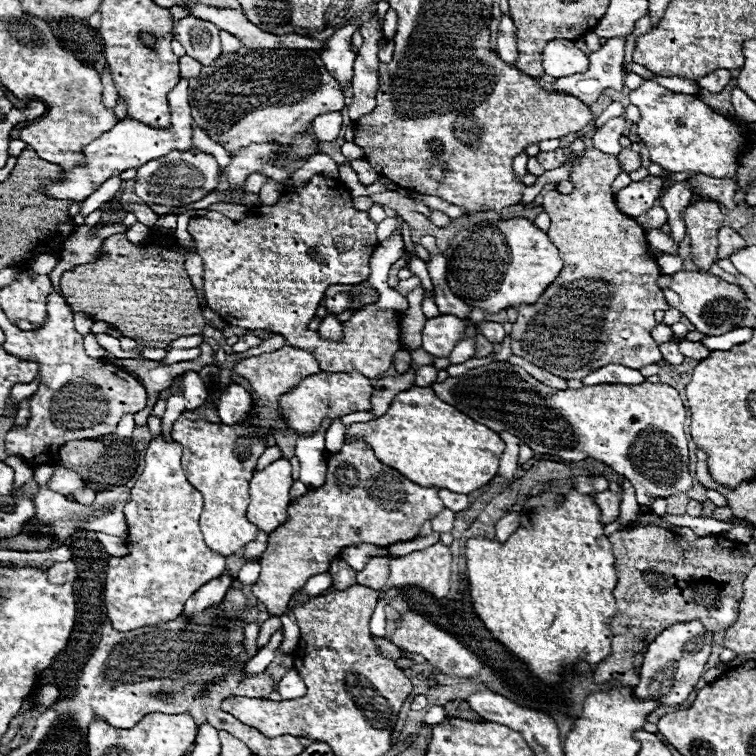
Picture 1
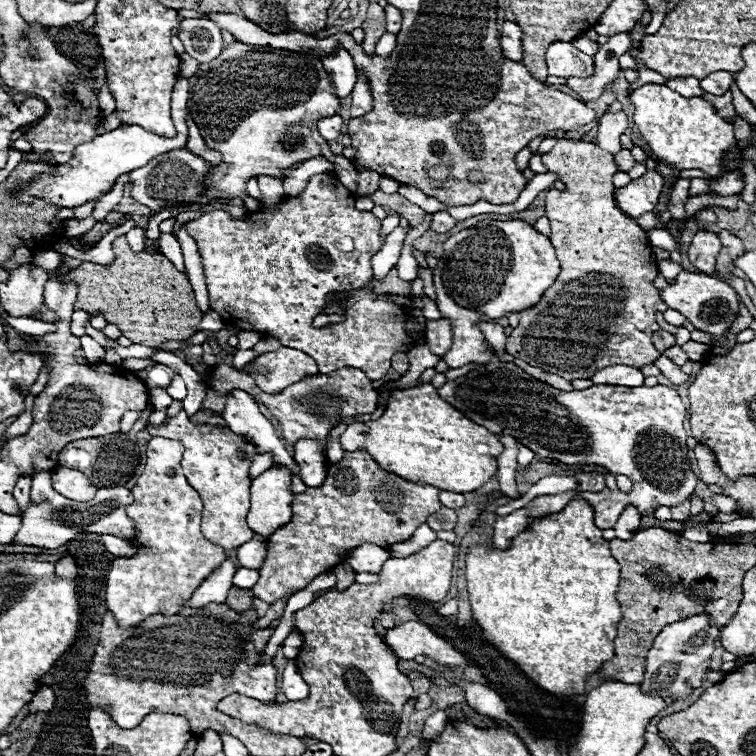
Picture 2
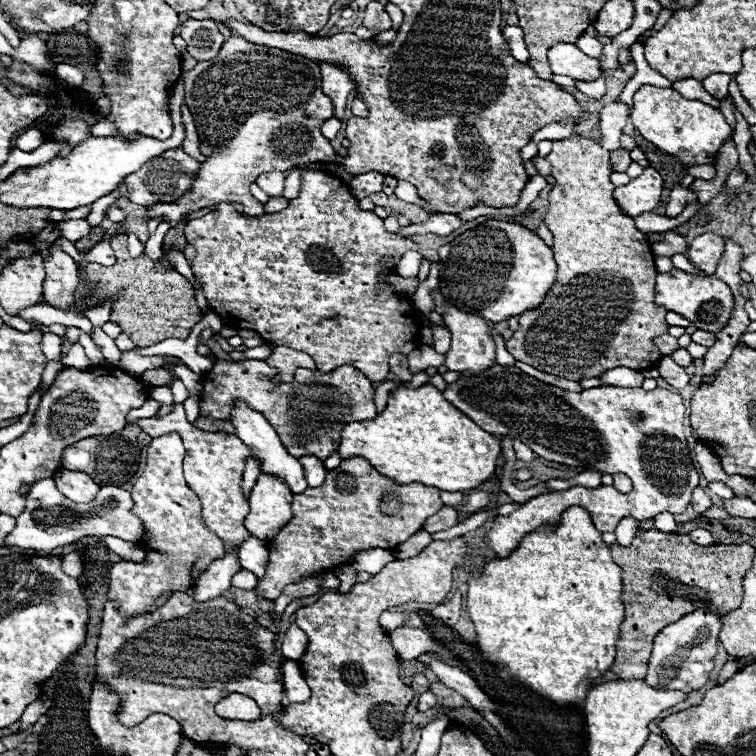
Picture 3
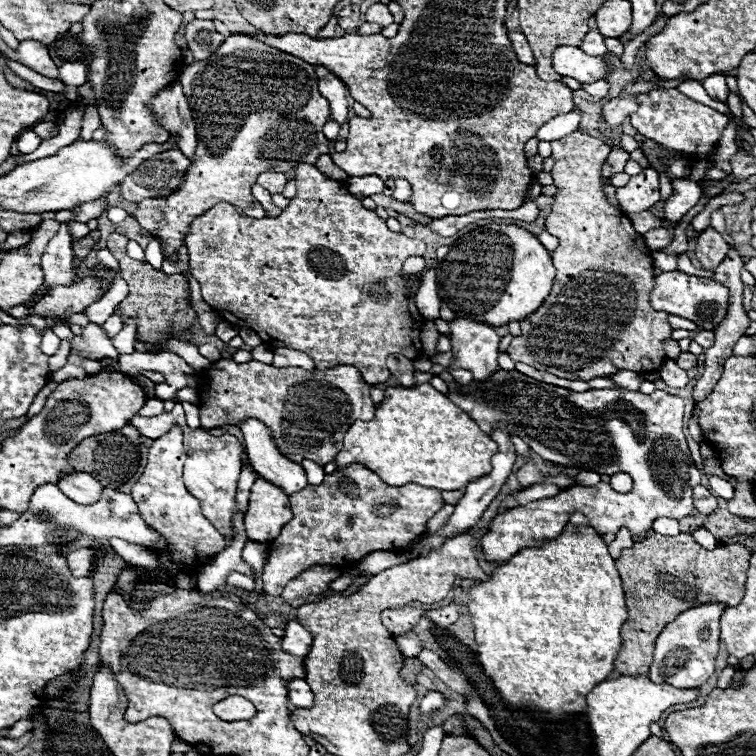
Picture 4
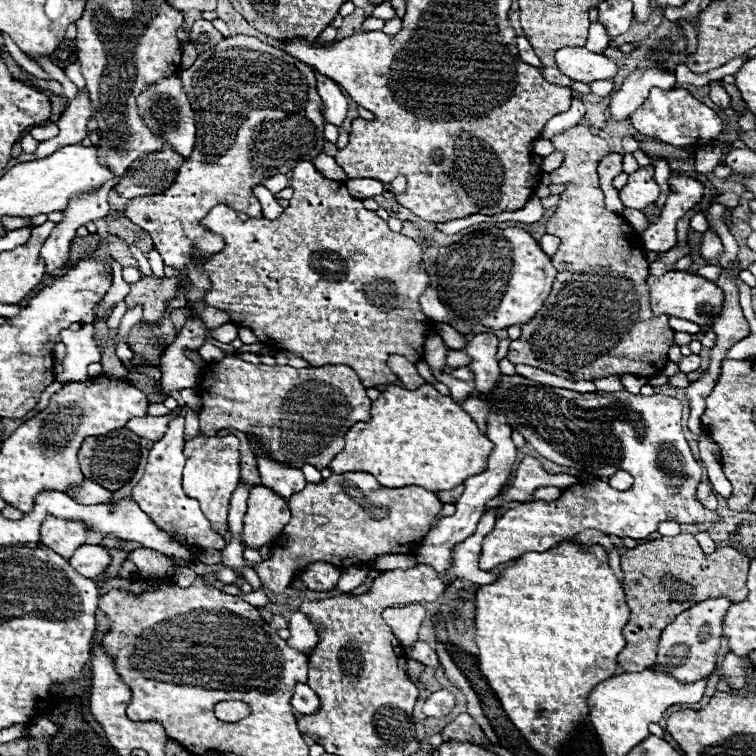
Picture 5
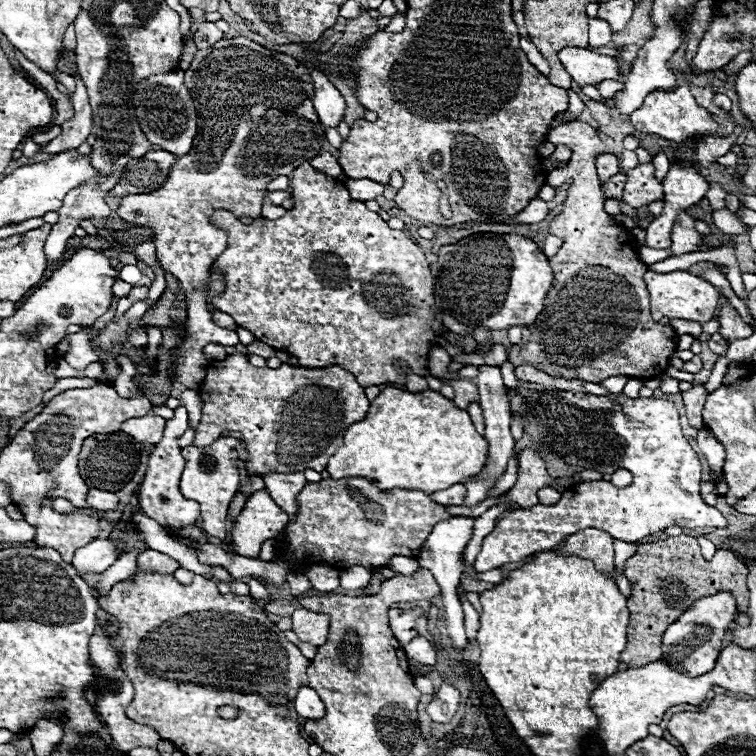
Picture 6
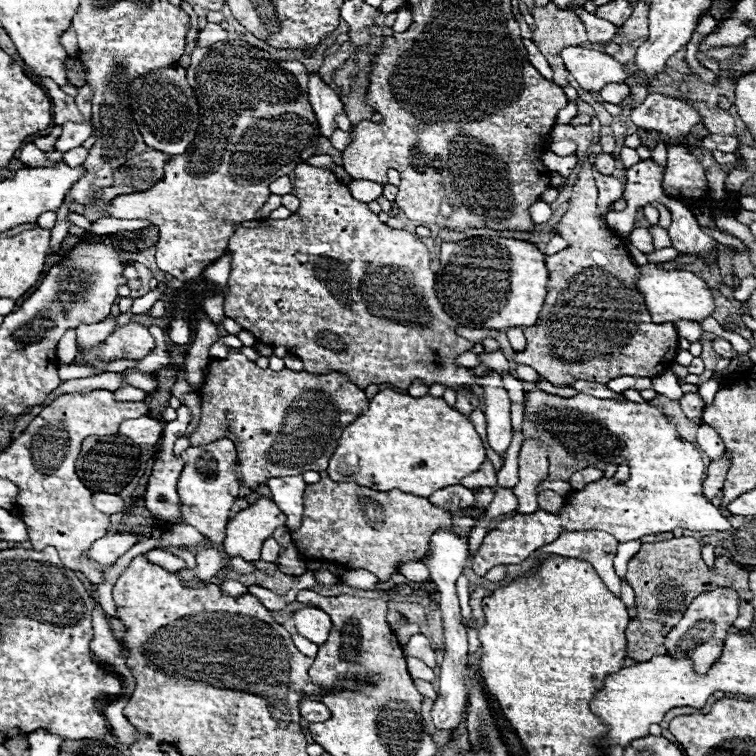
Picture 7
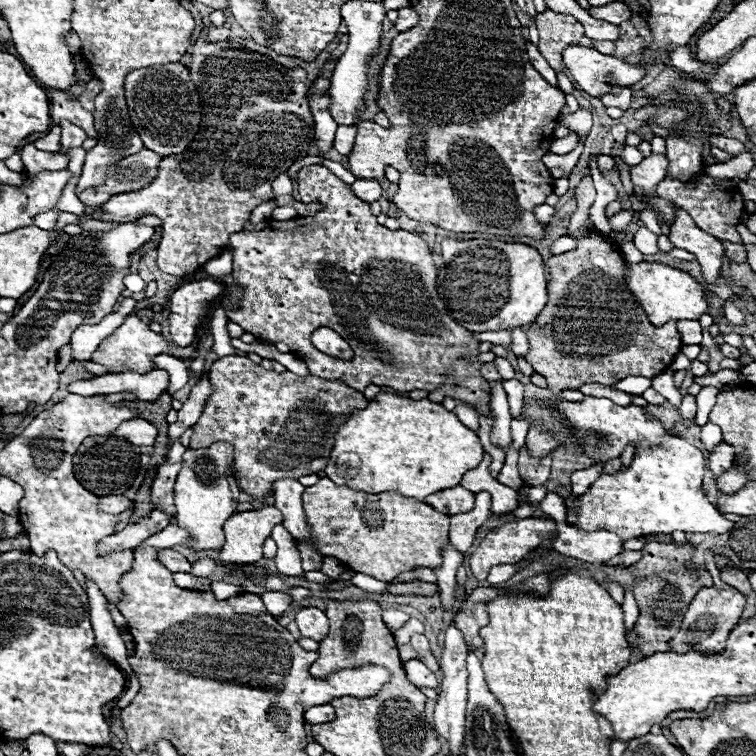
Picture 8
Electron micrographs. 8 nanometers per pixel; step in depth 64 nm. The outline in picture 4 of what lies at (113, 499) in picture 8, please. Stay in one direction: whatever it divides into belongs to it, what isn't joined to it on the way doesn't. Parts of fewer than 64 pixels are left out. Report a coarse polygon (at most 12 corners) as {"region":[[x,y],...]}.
{"region":[[88,472],[62,478],[58,488],[78,504],[92,504],[102,486]]}

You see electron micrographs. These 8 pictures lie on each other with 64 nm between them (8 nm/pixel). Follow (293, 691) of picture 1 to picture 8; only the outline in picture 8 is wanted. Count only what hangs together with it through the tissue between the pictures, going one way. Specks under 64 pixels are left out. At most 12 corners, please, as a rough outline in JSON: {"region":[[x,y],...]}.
{"region":[[330,704],[312,706],[304,712],[310,724],[324,724],[334,720]]}

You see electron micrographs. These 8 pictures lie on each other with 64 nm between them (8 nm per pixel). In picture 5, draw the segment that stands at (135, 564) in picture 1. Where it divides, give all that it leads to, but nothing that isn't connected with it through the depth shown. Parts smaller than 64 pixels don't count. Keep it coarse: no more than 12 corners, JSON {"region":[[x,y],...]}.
{"region":[[184,410],[152,446],[132,500],[194,556],[222,550],[182,490]]}

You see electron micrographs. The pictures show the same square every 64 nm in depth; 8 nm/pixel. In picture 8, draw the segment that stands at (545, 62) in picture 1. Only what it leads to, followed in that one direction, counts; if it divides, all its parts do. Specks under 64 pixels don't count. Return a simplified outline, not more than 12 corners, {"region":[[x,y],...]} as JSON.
{"region":[[568,46],[564,64],[596,98],[640,80],[638,66]]}

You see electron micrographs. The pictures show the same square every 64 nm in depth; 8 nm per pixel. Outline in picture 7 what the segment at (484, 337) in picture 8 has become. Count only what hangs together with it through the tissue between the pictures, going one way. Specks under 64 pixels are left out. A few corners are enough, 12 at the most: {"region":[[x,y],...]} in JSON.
{"region":[[456,328],[460,336],[480,342],[484,336],[496,336],[496,330]]}

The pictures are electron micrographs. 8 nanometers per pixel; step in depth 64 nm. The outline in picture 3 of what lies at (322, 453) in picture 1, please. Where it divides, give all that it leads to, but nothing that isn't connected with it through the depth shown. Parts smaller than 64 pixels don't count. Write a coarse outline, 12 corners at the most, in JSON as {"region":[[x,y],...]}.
{"region":[[314,456],[298,460],[304,466],[308,486],[322,486],[324,462]]}

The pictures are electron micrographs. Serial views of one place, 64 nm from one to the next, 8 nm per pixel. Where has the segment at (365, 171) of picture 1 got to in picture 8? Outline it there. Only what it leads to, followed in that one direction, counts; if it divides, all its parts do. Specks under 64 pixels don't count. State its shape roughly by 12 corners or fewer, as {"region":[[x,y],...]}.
{"region":[[356,180],[352,192],[364,202],[382,196],[378,180]]}

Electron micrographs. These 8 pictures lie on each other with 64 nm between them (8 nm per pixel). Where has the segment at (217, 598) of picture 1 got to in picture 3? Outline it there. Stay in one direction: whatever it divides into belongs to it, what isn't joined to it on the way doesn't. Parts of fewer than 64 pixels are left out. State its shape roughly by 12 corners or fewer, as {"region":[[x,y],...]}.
{"region":[[238,554],[214,560],[194,586],[194,600],[222,598],[240,572]]}

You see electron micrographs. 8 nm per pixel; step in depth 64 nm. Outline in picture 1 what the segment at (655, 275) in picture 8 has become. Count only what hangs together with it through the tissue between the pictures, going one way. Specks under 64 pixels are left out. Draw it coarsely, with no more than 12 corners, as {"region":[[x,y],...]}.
{"region":[[708,272],[660,276],[668,304],[720,336],[748,310],[740,286]]}

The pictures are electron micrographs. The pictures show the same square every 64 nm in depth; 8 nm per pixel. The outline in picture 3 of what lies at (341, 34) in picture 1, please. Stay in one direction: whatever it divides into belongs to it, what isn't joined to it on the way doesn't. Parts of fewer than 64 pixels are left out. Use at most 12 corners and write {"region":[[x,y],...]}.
{"region":[[320,62],[322,90],[342,120],[354,82],[346,66]]}

